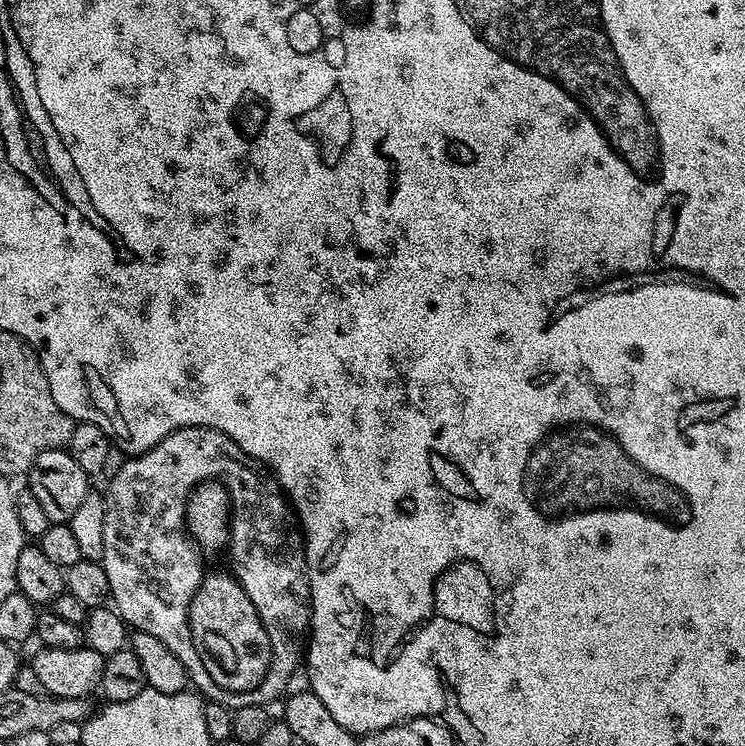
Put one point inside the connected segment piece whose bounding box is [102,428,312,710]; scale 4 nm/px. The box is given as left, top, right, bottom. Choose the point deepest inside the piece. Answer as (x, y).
(151, 561)

